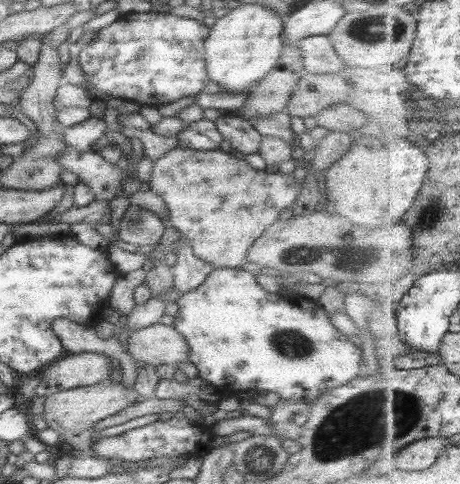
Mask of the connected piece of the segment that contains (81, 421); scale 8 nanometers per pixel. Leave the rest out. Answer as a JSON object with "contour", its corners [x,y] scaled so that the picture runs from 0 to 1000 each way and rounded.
{"contour":[[[235,783],[200,798],[120,808],[96,818],[87,857],[102,882],[128,899],[133,911],[170,928],[176,940],[200,940],[196,913],[204,895],[202,878],[300,829],[304,824],[285,800],[270,800],[261,789],[243,791]]]}

